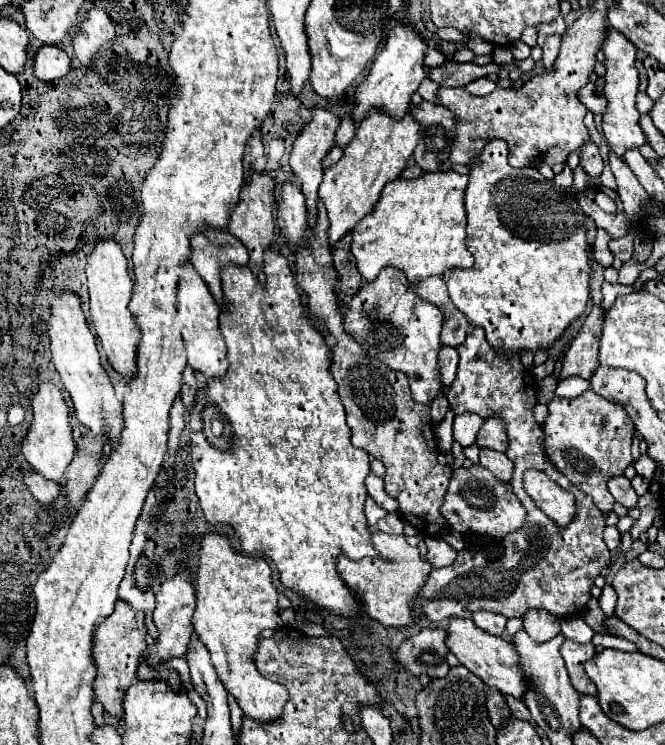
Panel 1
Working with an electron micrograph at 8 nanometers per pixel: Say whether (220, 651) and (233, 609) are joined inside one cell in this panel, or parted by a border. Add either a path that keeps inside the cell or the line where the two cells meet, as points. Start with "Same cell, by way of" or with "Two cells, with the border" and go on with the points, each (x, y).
Same cell, by way of (216, 645)

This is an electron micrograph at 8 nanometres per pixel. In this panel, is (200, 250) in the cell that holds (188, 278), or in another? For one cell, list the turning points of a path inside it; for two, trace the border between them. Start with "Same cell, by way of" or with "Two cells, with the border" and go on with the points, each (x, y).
Two cells, with the border (190, 261), (195, 270), (201, 275), (201, 278), (207, 283), (217, 304), (221, 306)

